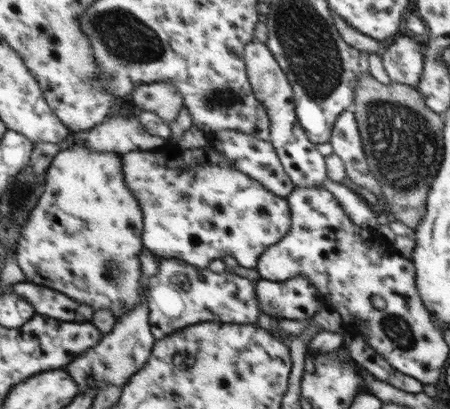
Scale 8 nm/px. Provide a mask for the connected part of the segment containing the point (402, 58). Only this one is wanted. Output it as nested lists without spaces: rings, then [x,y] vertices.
[[[402,34],[384,46],[381,54],[390,82],[416,87],[421,80],[424,55],[413,38]]]

